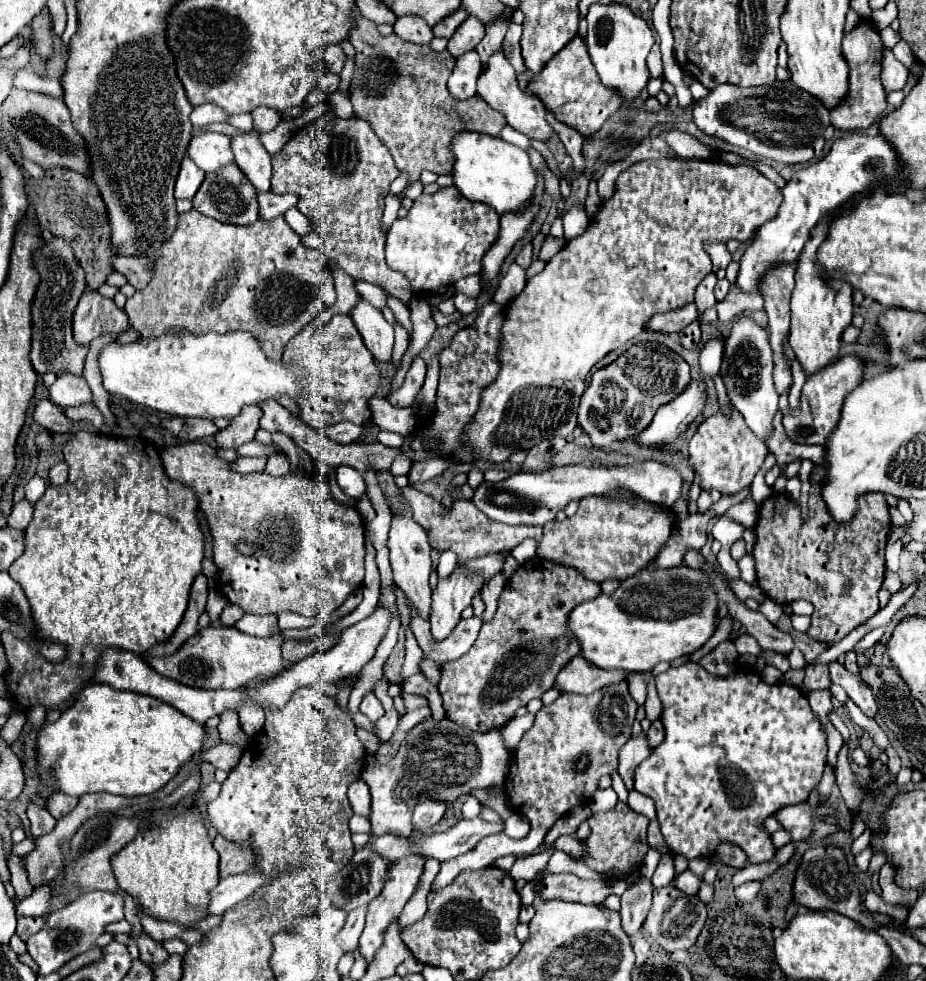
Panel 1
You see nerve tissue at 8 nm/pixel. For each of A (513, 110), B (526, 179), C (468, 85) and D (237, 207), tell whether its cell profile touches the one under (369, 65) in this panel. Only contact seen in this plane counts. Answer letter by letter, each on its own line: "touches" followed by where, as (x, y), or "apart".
A: touches (492, 108)
B: touches (470, 129)
C: touches (448, 88)
D: apart

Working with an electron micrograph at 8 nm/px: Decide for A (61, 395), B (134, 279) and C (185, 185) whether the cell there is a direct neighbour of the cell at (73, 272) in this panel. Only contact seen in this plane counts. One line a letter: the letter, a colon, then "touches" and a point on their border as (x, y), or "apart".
A: touches (70, 372)
B: apart
C: apart

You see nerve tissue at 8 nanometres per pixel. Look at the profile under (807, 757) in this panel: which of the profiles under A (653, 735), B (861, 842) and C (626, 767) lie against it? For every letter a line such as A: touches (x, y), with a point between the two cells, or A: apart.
A: touches (663, 737)
B: apart
C: touches (638, 767)

